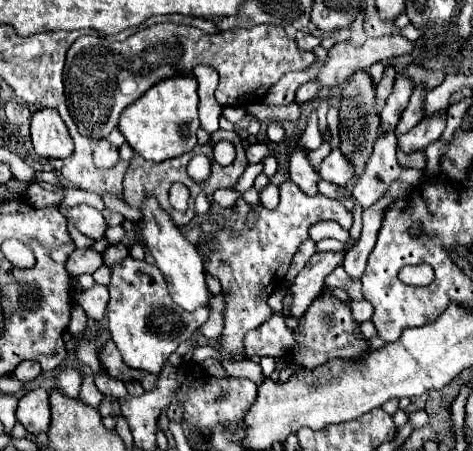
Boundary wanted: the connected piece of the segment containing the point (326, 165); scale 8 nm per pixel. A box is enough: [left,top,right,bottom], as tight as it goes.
[316,148,354,186]

